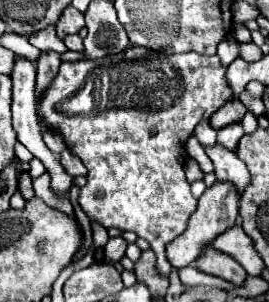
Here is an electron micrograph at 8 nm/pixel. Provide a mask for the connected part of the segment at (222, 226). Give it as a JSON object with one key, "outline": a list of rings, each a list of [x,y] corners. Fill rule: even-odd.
{"outline":[[[215,182],[215,184],[213,184],[211,188],[207,188],[205,194],[199,198],[199,206],[197,206],[195,214],[193,214],[193,216],[189,218],[189,222],[187,222],[187,230],[185,230],[179,238],[175,238],[175,240],[171,240],[171,242],[167,244],[167,250],[165,250],[165,252],[167,252],[169,264],[171,264],[173,268],[183,268],[183,266],[187,266],[187,264],[193,264],[193,262],[203,254],[203,250],[205,250],[219,234],[223,234],[227,228],[235,226],[237,214],[239,214],[239,196],[237,196],[235,188],[231,188],[231,186],[227,186],[227,184],[221,184],[221,182]],[[223,204],[227,206],[227,212],[229,212],[227,222],[221,222],[221,220],[219,220]]]}

